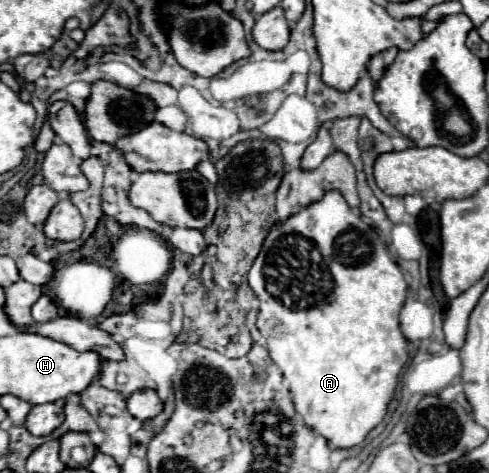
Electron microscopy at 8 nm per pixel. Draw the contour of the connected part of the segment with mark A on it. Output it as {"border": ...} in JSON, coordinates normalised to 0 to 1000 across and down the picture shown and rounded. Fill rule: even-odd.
{"border":[[[675,402],[654,423],[638,427],[622,440],[609,440],[593,461],[585,461],[573,474],[560,474],[548,486],[548,499],[536,516],[536,529],[524,541],[524,550],[519,550],[519,558],[507,575],[507,605],[519,613],[519,622],[532,634],[532,660],[528,660],[524,689],[528,689],[532,706],[544,715],[552,757],[556,757],[560,774],[577,786],[589,829],[601,833],[599,856],[605,858],[605,871],[609,871],[605,884],[613,892],[622,892],[626,901],[642,905],[646,913],[654,913],[687,947],[724,947],[724,943],[740,939],[740,930],[753,922],[753,913],[785,888],[789,858],[806,837],[818,782],[822,782],[826,765],[834,761],[834,744],[830,744],[834,719],[822,710],[818,681],[814,681],[818,651],[830,634],[834,600],[830,600],[826,579],[814,567],[814,558],[806,558],[798,550],[798,541],[789,533],[789,520],[777,507],[777,499],[769,495],[769,486],[761,478],[753,478],[744,465],[736,465],[732,452],[724,452],[724,444],[708,431],[703,414],[691,402]]]}

